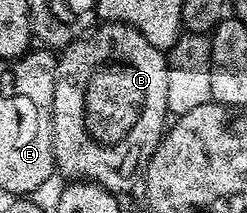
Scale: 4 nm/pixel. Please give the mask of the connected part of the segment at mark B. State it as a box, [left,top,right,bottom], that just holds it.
[53,23,169,195]

